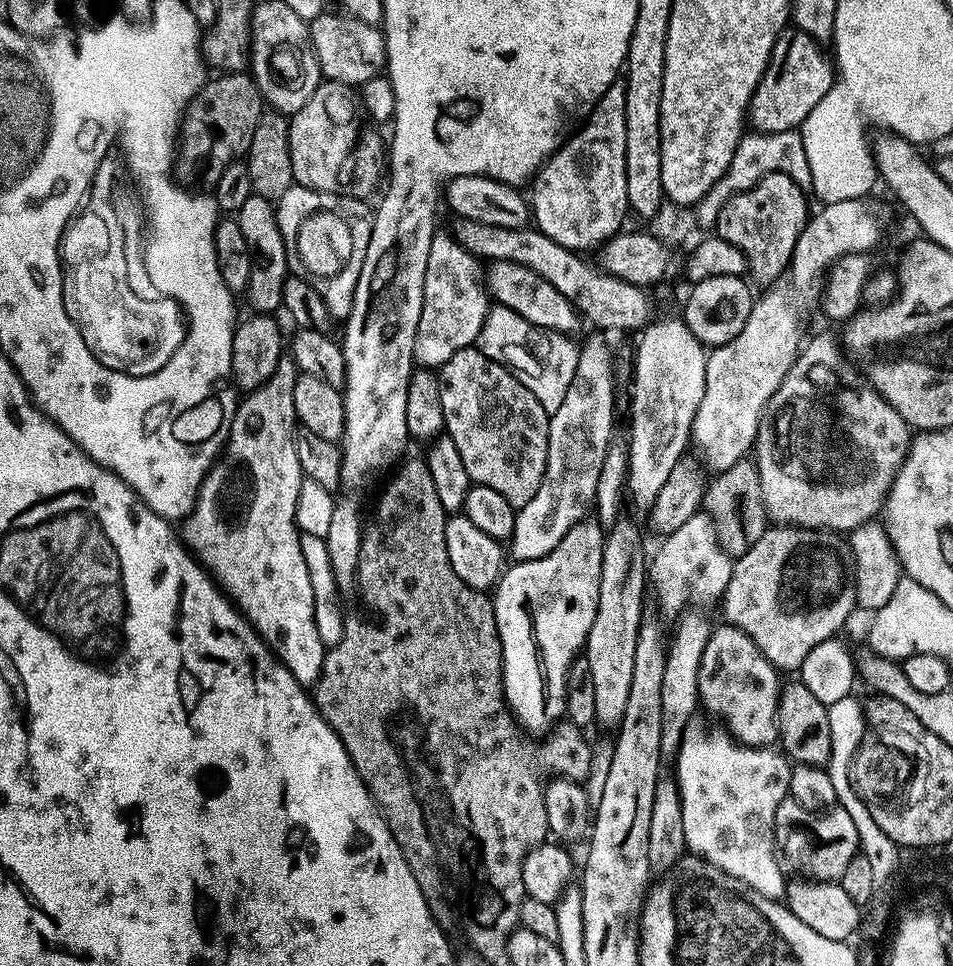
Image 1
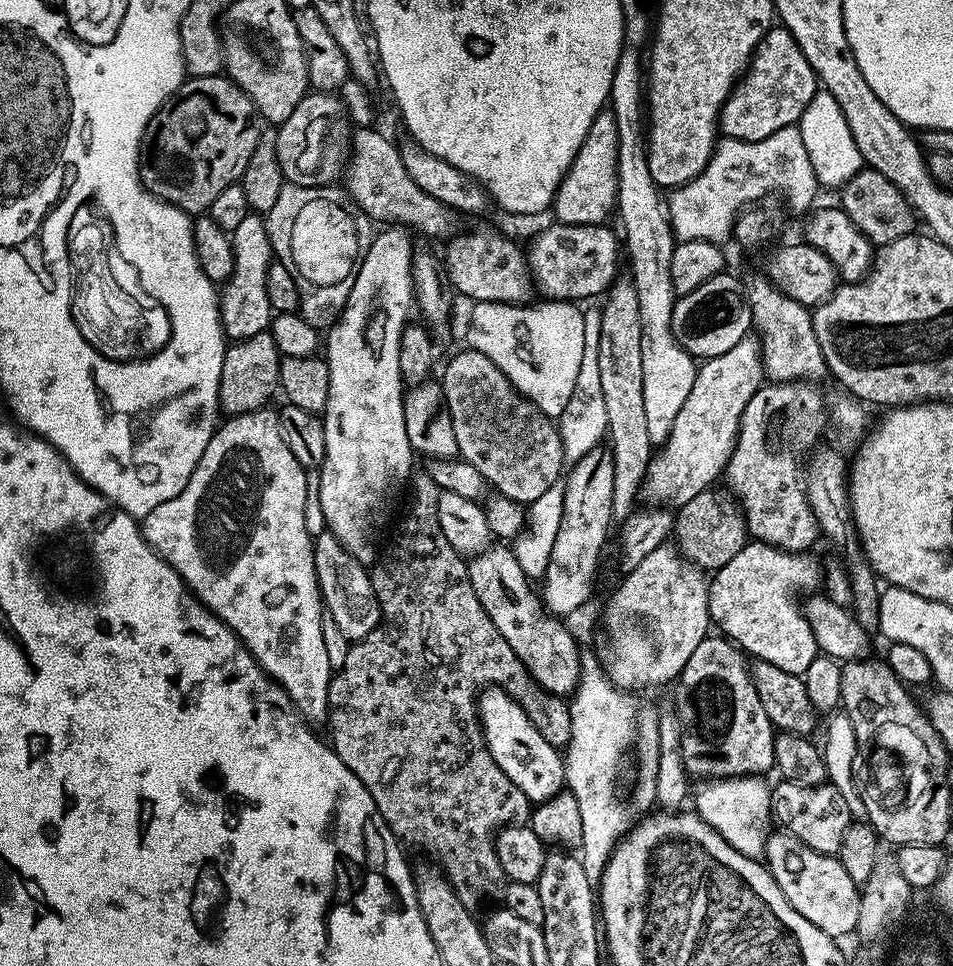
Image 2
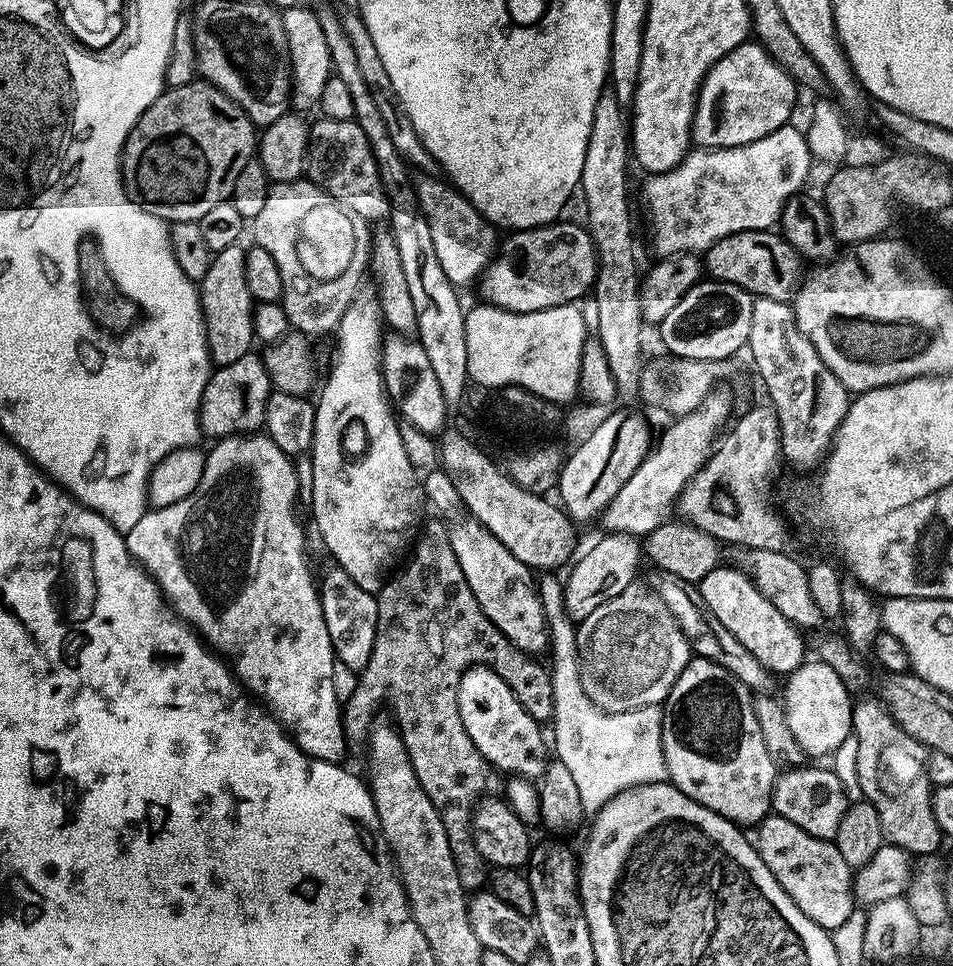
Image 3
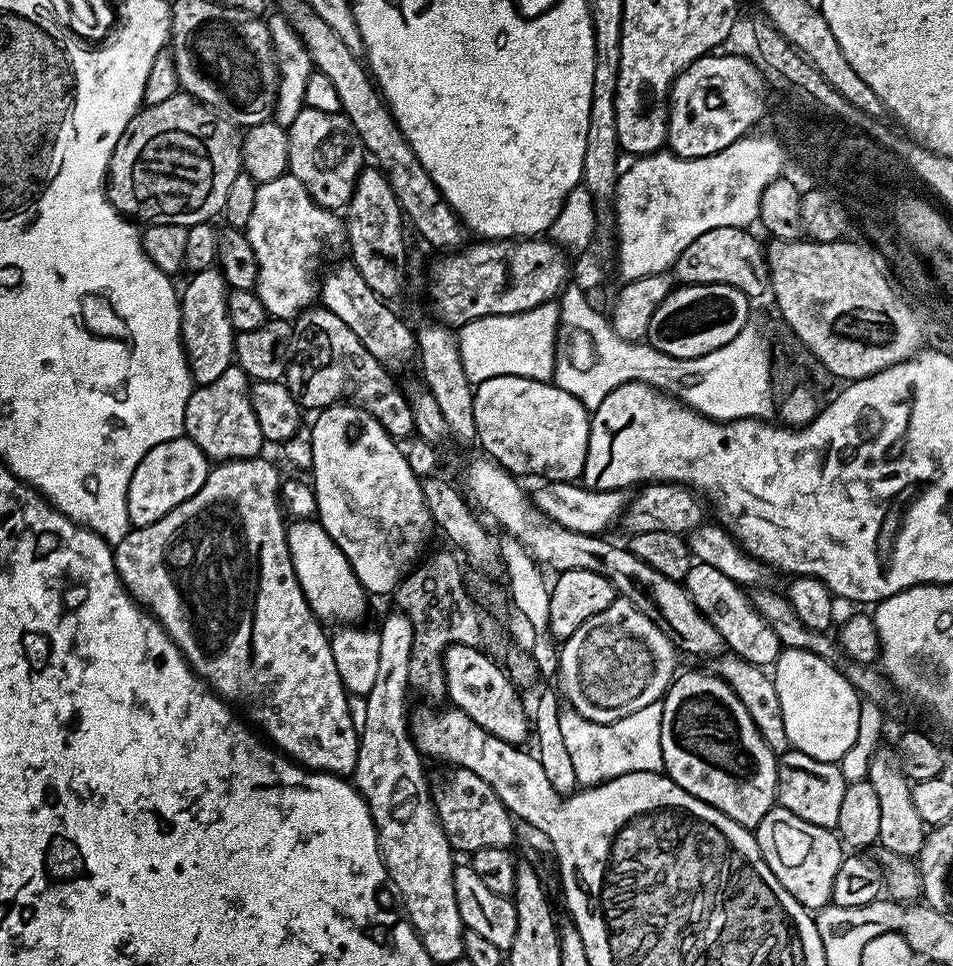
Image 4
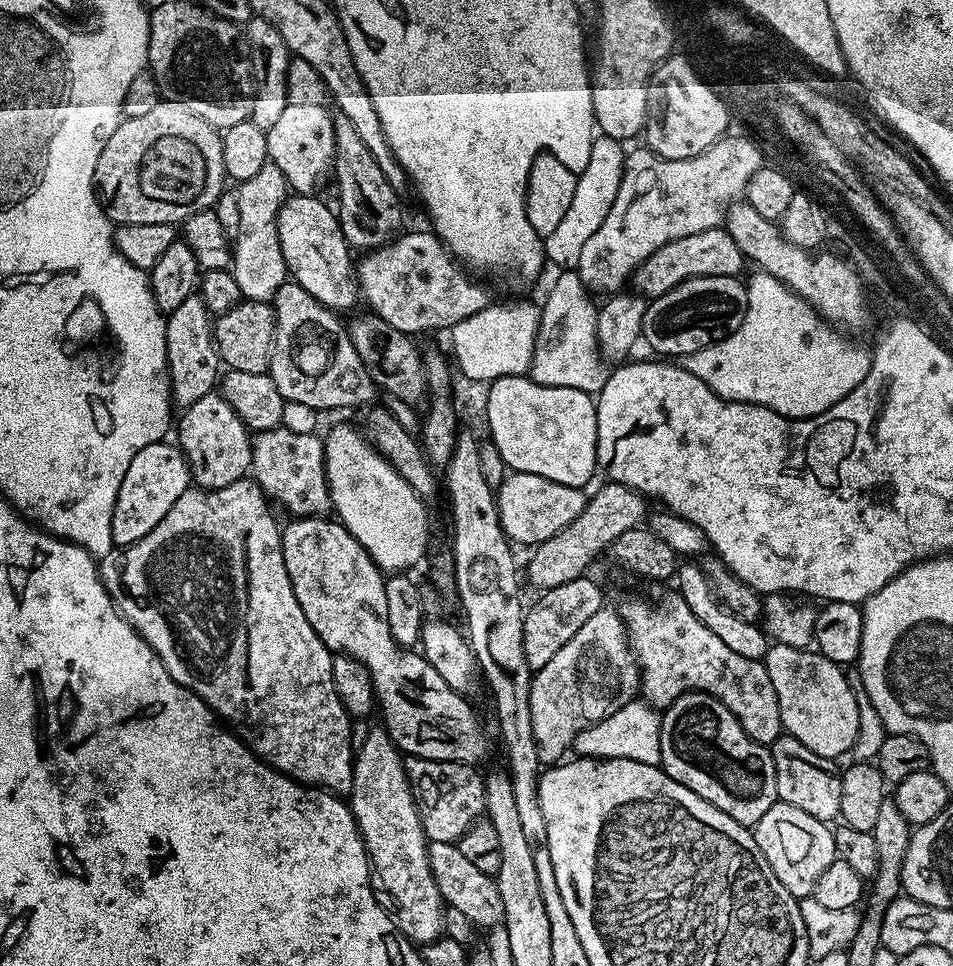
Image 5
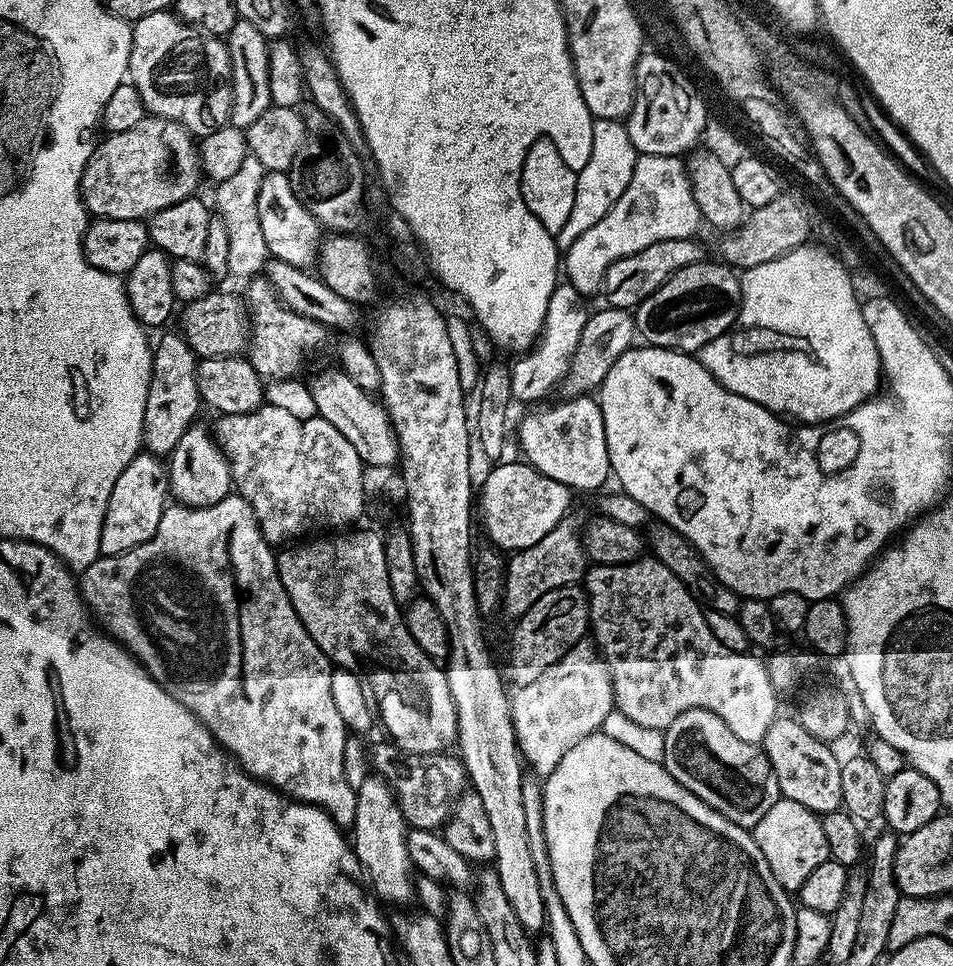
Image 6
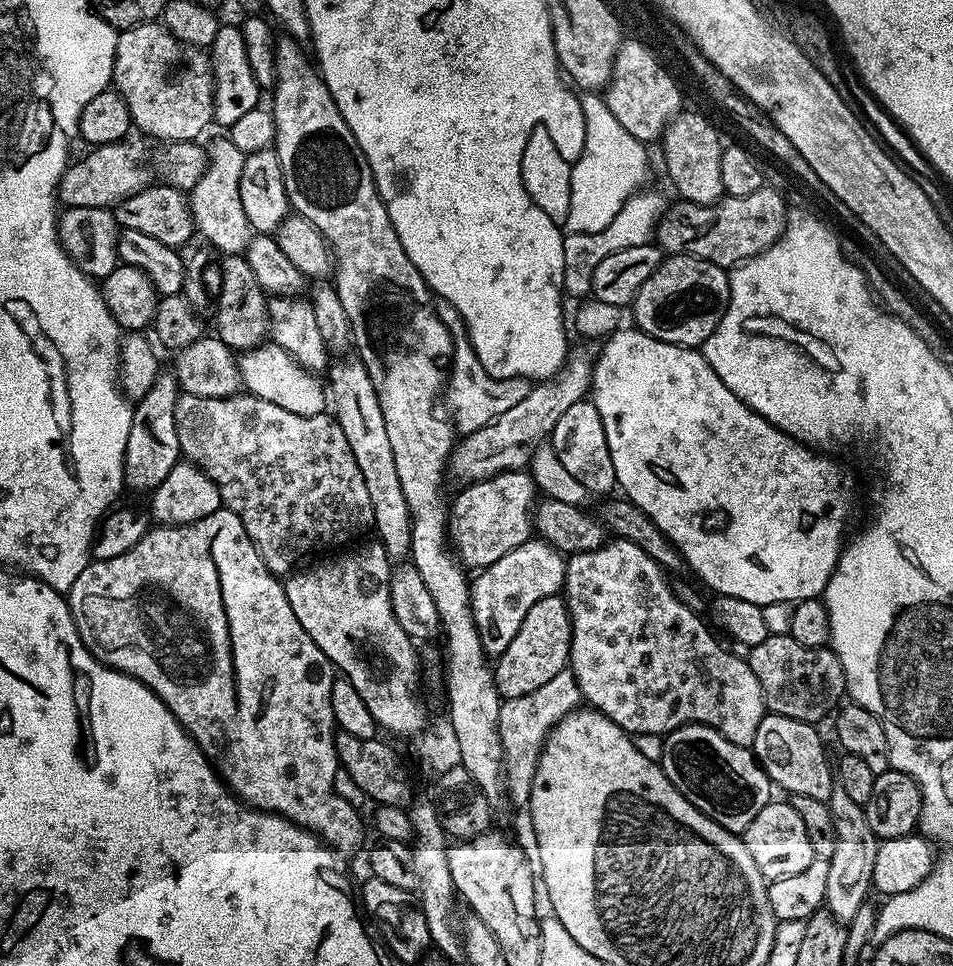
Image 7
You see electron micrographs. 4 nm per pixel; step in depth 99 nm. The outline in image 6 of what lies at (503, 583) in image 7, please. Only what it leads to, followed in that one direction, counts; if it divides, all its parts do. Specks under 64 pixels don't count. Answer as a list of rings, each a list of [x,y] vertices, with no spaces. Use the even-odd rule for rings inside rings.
[[[569,514],[561,520],[559,526],[550,530],[542,542],[529,548],[523,548],[507,561],[504,569],[504,595],[502,597],[502,612],[511,618],[519,618],[546,594],[555,588],[567,584],[580,584],[586,571],[584,542],[581,536],[582,524]]]

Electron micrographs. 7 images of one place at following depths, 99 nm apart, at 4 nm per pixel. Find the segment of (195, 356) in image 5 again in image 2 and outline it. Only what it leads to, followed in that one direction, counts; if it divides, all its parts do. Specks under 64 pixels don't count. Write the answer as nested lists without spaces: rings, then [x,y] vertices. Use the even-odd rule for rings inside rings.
[[[249,214],[231,232],[234,250],[234,270],[232,277],[219,289],[220,321],[224,327],[225,337],[229,341],[254,338],[254,334],[269,331],[273,318],[268,293],[268,271],[274,263],[268,231],[264,225],[264,216]]]

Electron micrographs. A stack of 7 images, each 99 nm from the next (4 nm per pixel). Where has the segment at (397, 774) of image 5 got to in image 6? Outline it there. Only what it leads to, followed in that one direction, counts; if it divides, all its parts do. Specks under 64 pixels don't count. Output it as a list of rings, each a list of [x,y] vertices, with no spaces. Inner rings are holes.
[[[368,774],[361,788],[356,790],[356,813],[351,826],[350,843],[363,875],[368,875],[376,883],[376,892],[382,899],[389,900],[392,904],[400,904],[396,906],[408,906],[404,904],[411,905],[414,900],[414,869],[408,853],[408,829],[396,796],[390,790],[388,783],[378,775]]]

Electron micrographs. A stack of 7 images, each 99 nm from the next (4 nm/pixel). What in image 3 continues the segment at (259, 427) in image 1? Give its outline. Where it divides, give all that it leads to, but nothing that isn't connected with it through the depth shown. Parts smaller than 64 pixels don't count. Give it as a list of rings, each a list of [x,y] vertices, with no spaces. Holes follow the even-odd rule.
[[[266,434],[225,436],[217,439],[213,444],[216,445],[209,451],[207,450],[204,457],[204,469],[197,488],[188,497],[174,502],[173,505],[153,507],[145,511],[144,516],[138,518],[137,524],[124,537],[128,553],[156,581],[160,587],[160,593],[171,604],[177,616],[196,629],[204,643],[227,661],[241,685],[253,697],[259,698],[263,707],[280,721],[280,725],[291,736],[292,741],[300,747],[300,751],[305,752],[314,760],[340,764],[343,761],[344,751],[349,751],[350,745],[344,737],[342,703],[335,697],[333,673],[337,658],[330,642],[330,630],[326,630],[326,618],[322,614],[318,584],[314,576],[312,580],[312,568],[308,565],[308,552],[304,549],[304,532],[300,529],[300,520],[296,517],[295,510],[292,509],[295,504],[298,504],[300,490],[300,483],[296,480],[293,457],[283,452]]]

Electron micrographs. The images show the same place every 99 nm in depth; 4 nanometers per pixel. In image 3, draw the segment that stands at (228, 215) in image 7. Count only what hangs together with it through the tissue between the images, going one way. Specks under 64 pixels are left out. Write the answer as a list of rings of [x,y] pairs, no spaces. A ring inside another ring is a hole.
[[[308,178],[292,180],[288,184],[276,184],[269,187],[266,206],[262,206],[262,214],[258,214],[254,221],[256,227],[255,243],[261,248],[270,250],[274,262],[278,264],[278,274],[282,276],[284,295],[282,307],[289,325],[295,331],[303,332],[309,338],[335,333],[342,322],[342,314],[352,304],[356,293],[361,291],[360,279],[365,279],[369,271],[368,254],[370,251],[370,224],[360,216],[355,216],[331,196],[312,183]],[[300,240],[308,244],[312,240],[312,272],[306,261],[300,257],[296,247]]]

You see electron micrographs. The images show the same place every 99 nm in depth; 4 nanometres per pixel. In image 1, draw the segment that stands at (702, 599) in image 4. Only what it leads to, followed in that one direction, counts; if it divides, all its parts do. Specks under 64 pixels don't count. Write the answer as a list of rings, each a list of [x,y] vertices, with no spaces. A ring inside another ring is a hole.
[[[769,526],[762,534],[762,538],[758,538],[758,542],[754,542],[746,550],[746,554],[742,554],[733,563],[732,573],[730,574],[730,582],[726,586],[722,597],[722,605],[724,604],[723,619],[727,623],[732,624],[738,630],[742,630],[749,638],[756,643],[758,650],[762,650],[762,654],[772,663],[777,670],[785,670],[784,668],[792,668],[798,670],[802,666],[802,662],[806,662],[806,654],[810,654],[810,650],[814,650],[814,646],[818,646],[818,642],[826,642],[833,639],[837,635],[836,632],[848,619],[852,616],[852,611],[857,611],[856,602],[856,563],[852,557],[852,548],[849,546],[847,539],[839,532],[829,532],[827,528],[793,528],[791,526]]]

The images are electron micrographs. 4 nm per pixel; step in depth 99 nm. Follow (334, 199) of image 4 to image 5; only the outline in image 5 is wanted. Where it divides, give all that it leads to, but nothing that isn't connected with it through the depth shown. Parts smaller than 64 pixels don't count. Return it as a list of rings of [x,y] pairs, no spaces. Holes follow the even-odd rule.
[[[289,104],[267,134],[269,161],[278,166],[295,195],[315,195],[335,167],[336,142],[333,115],[326,106]],[[329,111],[329,112],[328,112]]]

